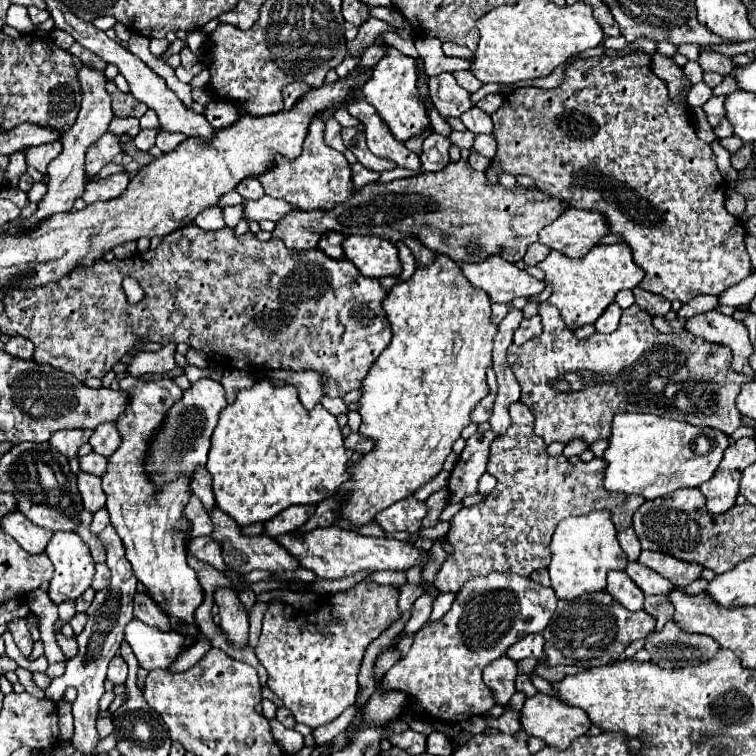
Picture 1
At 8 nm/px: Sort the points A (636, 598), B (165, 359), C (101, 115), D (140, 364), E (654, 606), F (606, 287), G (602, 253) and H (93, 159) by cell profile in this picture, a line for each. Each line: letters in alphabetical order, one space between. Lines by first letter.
A
B D
C
E
F G
H

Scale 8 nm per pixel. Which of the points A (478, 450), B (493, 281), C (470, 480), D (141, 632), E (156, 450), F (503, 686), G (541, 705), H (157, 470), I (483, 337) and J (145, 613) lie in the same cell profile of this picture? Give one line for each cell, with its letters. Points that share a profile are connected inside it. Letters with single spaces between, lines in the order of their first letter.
A C
B
D
E H
F
G
I
J

